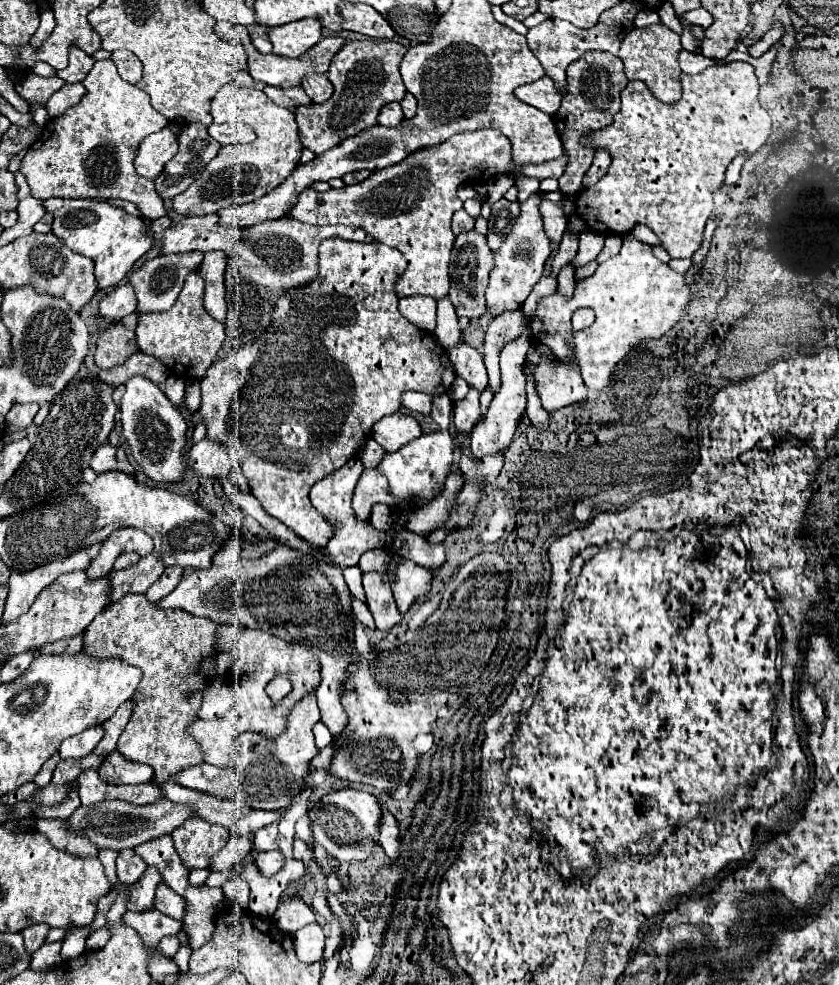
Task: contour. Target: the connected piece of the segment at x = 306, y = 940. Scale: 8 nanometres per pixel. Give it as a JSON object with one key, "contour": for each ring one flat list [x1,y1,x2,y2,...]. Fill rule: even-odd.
{"contour":[[311,923,293,935,293,945,295,945,295,953,297,953,299,961,311,965,311,963,323,959,325,935,317,923]]}

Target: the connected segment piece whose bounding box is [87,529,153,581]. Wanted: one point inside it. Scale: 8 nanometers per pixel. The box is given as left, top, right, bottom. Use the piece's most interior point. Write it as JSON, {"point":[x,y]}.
{"point":[129,541]}

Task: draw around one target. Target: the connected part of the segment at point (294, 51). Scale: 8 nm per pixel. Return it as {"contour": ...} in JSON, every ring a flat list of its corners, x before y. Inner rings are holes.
{"contour":[[301,19,289,25,269,27,273,53,283,57,301,57,321,39,321,23,317,19]]}

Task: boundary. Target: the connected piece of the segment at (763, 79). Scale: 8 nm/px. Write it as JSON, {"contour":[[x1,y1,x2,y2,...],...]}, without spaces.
{"contour":[[775,43,767,53,763,53,759,59,749,59,749,63,755,67,755,75,757,75,757,79,759,79,759,85,763,85,763,83,767,83,769,81,769,73,771,73,771,65,773,65,773,61,775,61,775,57,777,57,777,47,779,47,779,43]]}

